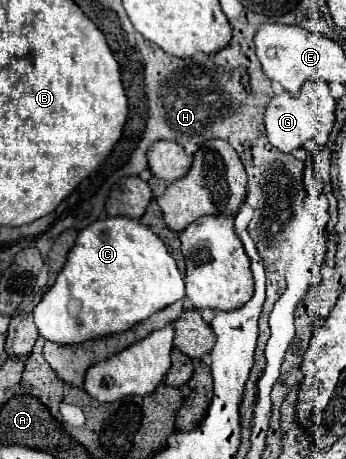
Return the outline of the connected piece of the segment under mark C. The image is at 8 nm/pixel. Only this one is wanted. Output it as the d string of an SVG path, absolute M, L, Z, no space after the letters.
M99 218L79 232L63 270L33 310L39 334L57 344L85 342L97 336L125 332L155 310L185 296L183 274L177 270L165 242L139 218Z

